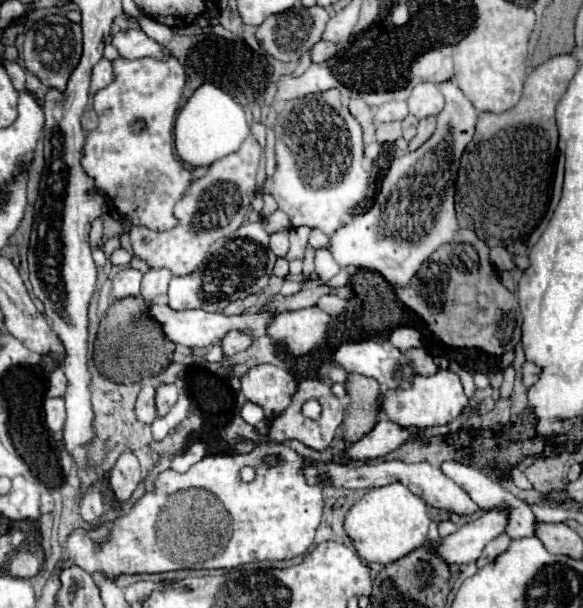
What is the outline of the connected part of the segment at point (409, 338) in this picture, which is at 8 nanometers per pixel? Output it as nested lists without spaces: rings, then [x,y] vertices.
[[[398,326],[390,334],[390,342],[398,350],[408,350],[408,348],[420,348],[422,346],[422,336],[416,328],[410,326]]]

